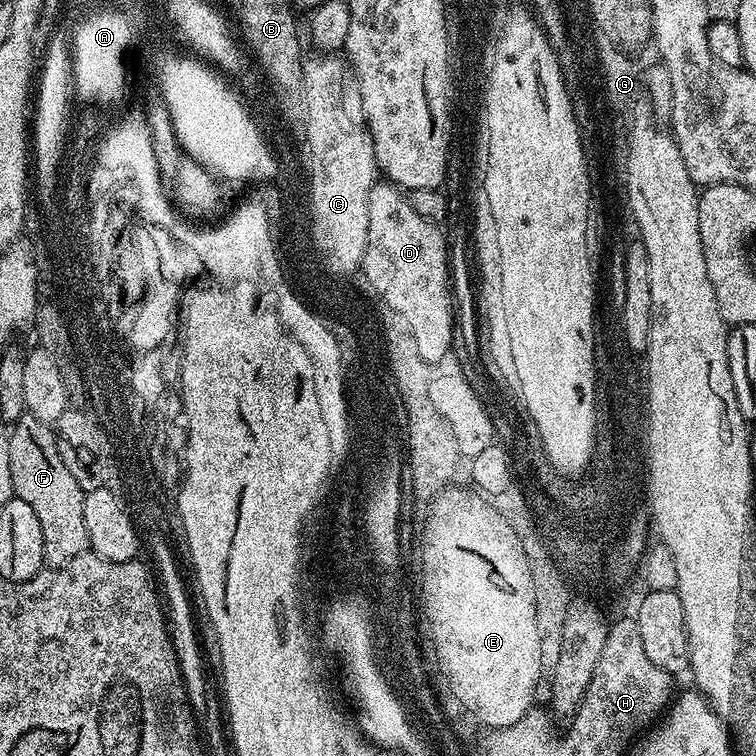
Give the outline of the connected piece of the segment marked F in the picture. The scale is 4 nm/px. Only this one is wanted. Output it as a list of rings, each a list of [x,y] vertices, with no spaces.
[[[25,415],[17,424],[11,425],[10,435],[8,437],[8,445],[10,446],[10,482],[12,483],[12,490],[15,499],[27,502],[34,510],[35,516],[38,518],[40,529],[42,529],[42,550],[44,551],[44,563],[48,568],[61,568],[66,566],[66,562],[70,562],[70,558],[78,558],[78,554],[89,551],[88,547],[88,535],[86,534],[86,517],[82,515],[82,506],[84,505],[84,493],[85,490],[80,485],[77,474],[71,472],[69,461],[62,458],[59,453],[58,442],[56,440],[56,434],[53,425],[42,422],[38,418],[34,418],[30,415]]]

